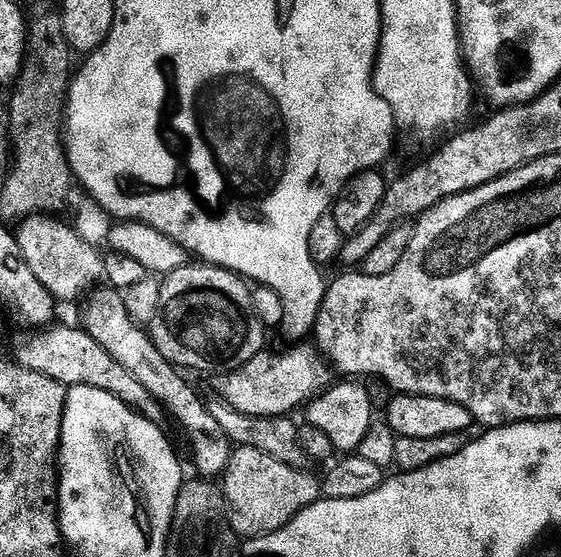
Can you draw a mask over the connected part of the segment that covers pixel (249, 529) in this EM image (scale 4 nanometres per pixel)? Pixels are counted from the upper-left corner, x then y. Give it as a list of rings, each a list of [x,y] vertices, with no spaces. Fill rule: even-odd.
[[[237,446],[232,453],[227,470],[222,475],[222,486],[224,496],[228,498],[228,505],[232,513],[232,524],[237,536],[259,537],[261,535],[272,535],[278,529],[282,529],[302,509],[314,505],[322,498],[322,483],[319,478],[315,479],[308,471],[300,471],[299,466],[284,463],[278,457],[266,453],[262,449],[253,447]]]

